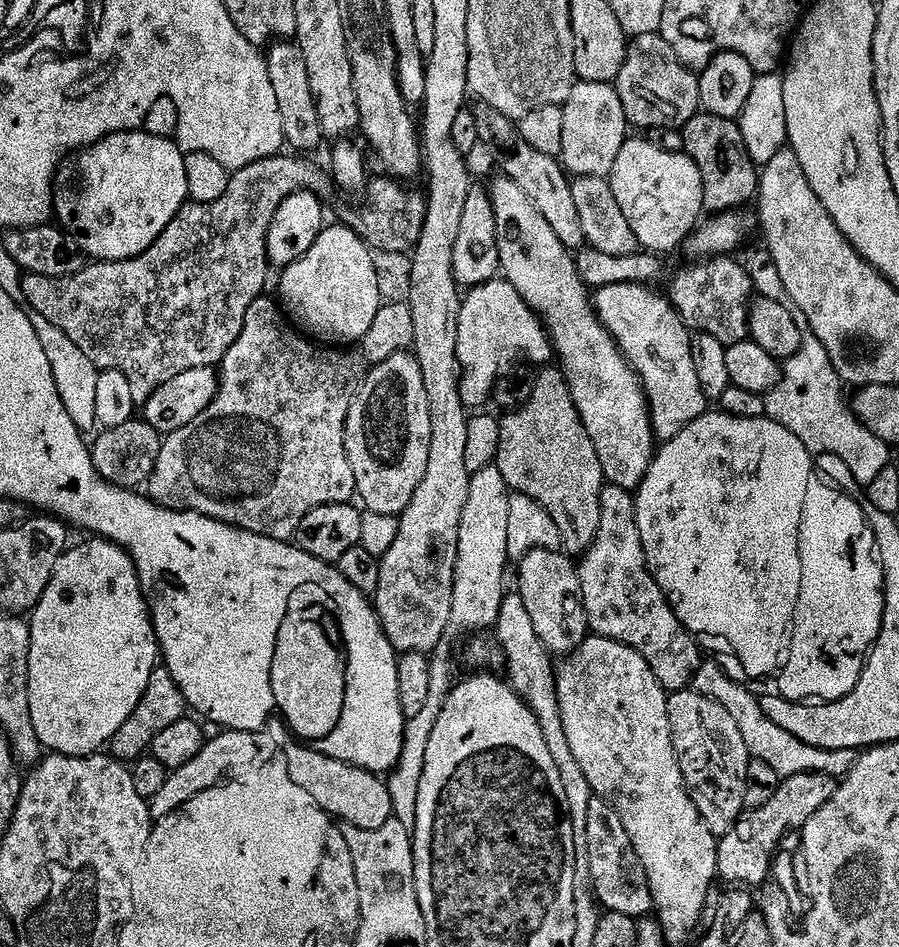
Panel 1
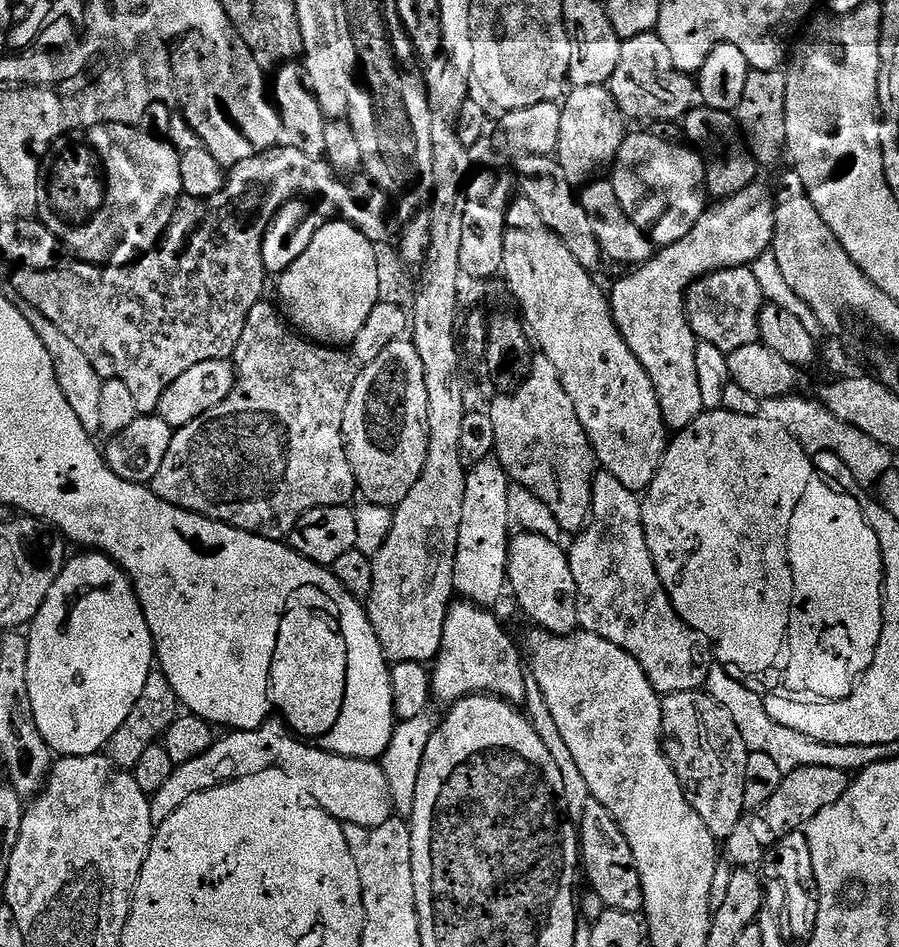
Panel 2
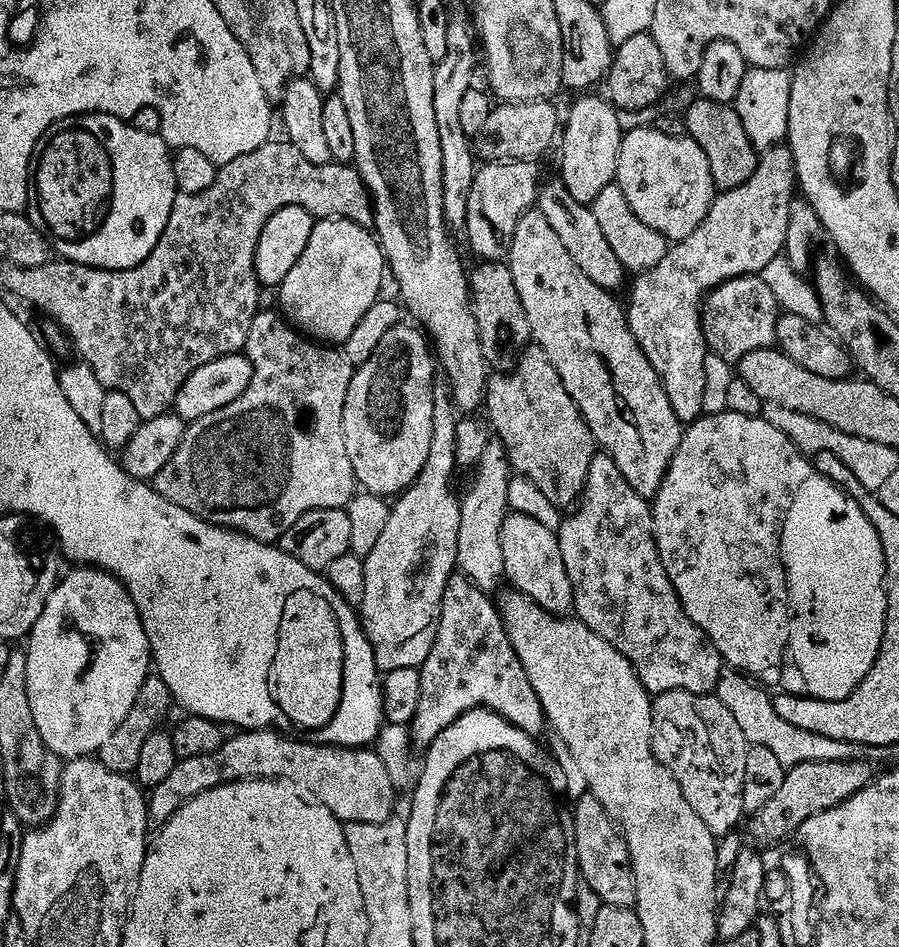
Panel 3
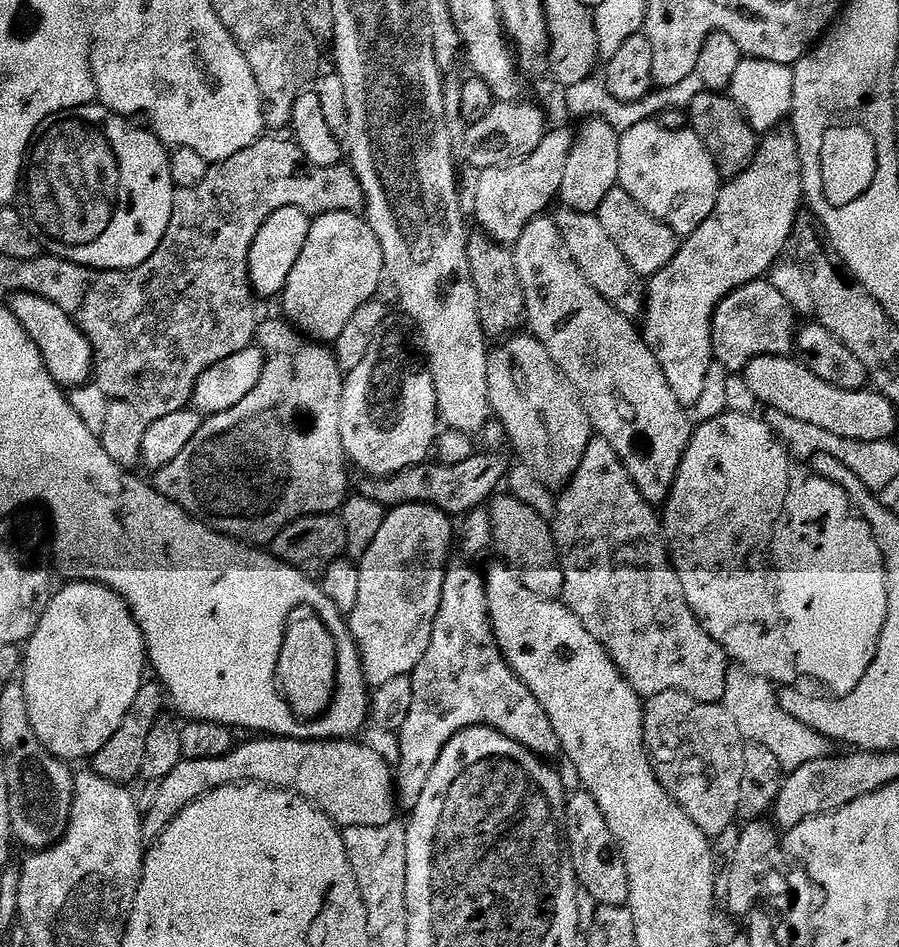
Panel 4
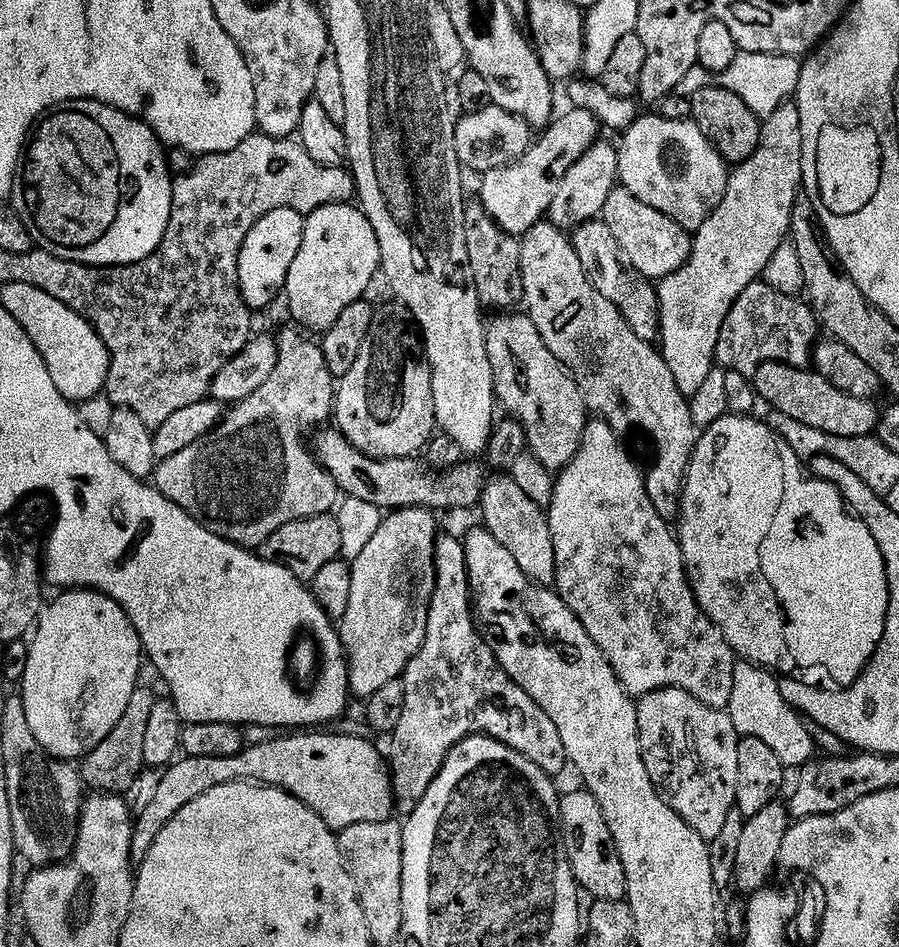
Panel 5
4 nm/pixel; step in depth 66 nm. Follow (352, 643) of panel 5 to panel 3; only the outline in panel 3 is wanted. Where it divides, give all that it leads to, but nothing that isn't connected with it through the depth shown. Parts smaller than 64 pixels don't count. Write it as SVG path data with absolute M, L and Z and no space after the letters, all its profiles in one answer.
M437 387L434 402L434 438L430 438L430 458L417 478L416 483L403 493L392 504L390 522L386 522L386 530L374 542L374 550L363 557L366 574L366 594L362 594L362 602L358 605L360 624L368 636L370 646L374 650L375 662L383 673L394 670L419 668L426 658L430 658L430 650L434 650L434 642L440 625L442 614L442 598L446 594L446 586L457 571L459 558L459 518L461 497L452 493L452 479L456 476L456 425L458 409L452 403L449 389Z

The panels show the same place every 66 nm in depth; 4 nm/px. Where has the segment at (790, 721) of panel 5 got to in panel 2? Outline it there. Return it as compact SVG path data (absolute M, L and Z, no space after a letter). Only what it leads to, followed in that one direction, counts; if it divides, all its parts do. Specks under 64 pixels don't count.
M714 666L708 672L706 685L708 695L713 696L723 708L730 710L730 718L734 718L734 726L738 726L738 734L742 734L749 752L768 755L778 765L778 770L785 774L806 766L829 764L830 745L818 742L814 738L806 738L806 734L798 734L798 730L790 730L790 726L782 726L782 722L774 722L774 718L766 714L764 696L747 686L752 687L733 675L727 667Z

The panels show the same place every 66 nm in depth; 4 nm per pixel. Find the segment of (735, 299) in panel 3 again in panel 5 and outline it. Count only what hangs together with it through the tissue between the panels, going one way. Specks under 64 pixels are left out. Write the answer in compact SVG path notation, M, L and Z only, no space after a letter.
M765 282L746 286L743 294L733 302L730 314L726 314L726 322L718 338L716 364L749 378L755 377L758 369L770 362L808 368L820 336L820 327L811 305L800 300Z

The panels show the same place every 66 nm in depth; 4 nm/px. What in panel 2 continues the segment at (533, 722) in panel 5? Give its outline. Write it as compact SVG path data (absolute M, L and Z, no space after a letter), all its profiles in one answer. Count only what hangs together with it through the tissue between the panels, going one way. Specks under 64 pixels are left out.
M463 598L457 599L448 609L446 626L442 630L442 646L431 669L432 699L437 705L451 706L477 694L498 696L513 706L527 701L530 680L521 649L520 652L516 649L515 642L508 637L507 630L494 613Z

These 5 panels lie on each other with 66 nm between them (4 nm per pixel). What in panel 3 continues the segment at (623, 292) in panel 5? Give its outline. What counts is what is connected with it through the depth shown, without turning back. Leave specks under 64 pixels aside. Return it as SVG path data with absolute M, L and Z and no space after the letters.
M555 179L549 184L541 183L539 185L539 212L544 215L546 222L550 222L550 226L554 226L554 234L558 234L562 246L566 246L566 250L570 250L570 258L574 258L574 262L578 262L582 274L586 274L586 278L590 278L590 282L602 286L607 292L619 293L618 290L626 279L626 273L622 262L618 262L618 254L614 254L610 242L606 242L606 234L602 234L602 226L598 226L598 218L594 218L589 205L578 202L578 198L574 198L574 194L570 194L570 190L566 190L563 179Z

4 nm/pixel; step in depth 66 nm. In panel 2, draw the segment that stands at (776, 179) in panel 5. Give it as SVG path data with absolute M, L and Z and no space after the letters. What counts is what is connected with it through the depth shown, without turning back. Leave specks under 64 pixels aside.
M763 182L746 186L738 194L713 203L698 218L694 230L686 234L686 238L678 238L678 242L665 244L644 264L633 267L629 276L624 276L616 285L610 288L610 303L612 317L630 350L634 350L634 358L642 362L646 374L656 387L656 393L662 406L664 420L669 429L679 430L690 426L705 411L702 402L702 390L698 386L698 366L694 362L696 345L698 343L688 322L688 288L694 281L700 280L711 272L727 268L743 268L751 266L763 252L769 251L772 239L776 233L776 198L773 189L767 188Z

